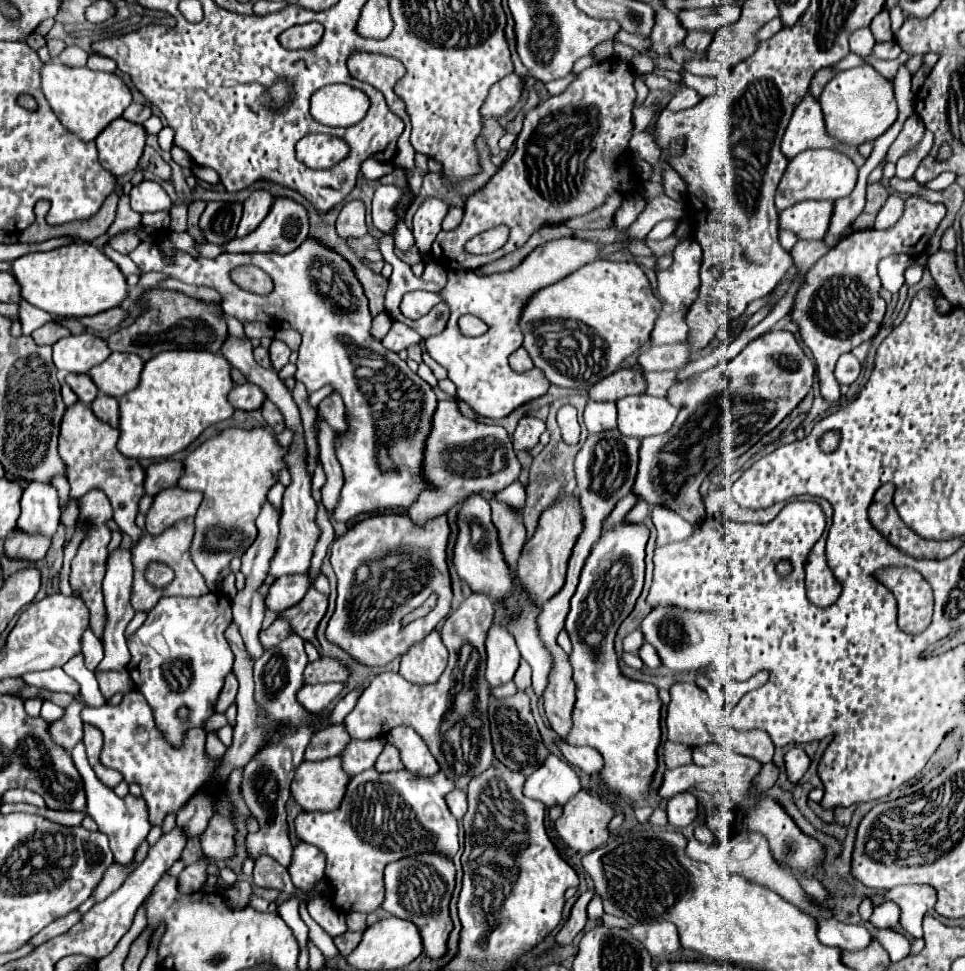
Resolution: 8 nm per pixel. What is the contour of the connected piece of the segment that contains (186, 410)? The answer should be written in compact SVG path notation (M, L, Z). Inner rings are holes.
M166 351L158 353L150 361L146 361L140 385L120 397L120 439L118 451L124 457L132 459L158 459L172 457L184 451L192 441L200 437L200 433L224 419L230 419L234 407L228 403L228 393L234 387L230 379L230 363L220 355L212 355L208 351Z

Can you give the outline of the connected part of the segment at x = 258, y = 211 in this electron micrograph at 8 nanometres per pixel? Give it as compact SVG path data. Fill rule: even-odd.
M262 189L254 191L250 195L250 199L244 203L244 215L238 225L236 237L244 237L244 235L252 233L262 223L262 219L268 215L270 205L272 205L272 197L268 191L262 191Z

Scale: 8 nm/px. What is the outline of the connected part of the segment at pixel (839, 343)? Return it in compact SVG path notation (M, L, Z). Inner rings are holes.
M918 195L906 199L902 219L886 229L866 229L866 231L852 231L850 235L842 237L836 247L832 247L826 255L822 255L814 265L812 271L806 273L802 287L794 299L792 319L798 321L802 341L814 355L816 361L816 375L820 383L820 393L826 401L838 401L840 389L834 377L834 367L840 355L850 353L864 341L870 341L882 323L886 313L886 303L878 295L880 291L880 277L876 265L882 257L892 253L906 253L910 257L920 257L932 233L938 229L940 221L946 215L946 207L940 203L924 201Z

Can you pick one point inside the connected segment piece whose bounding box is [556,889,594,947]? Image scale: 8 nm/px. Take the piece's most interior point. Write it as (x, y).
(578, 918)

